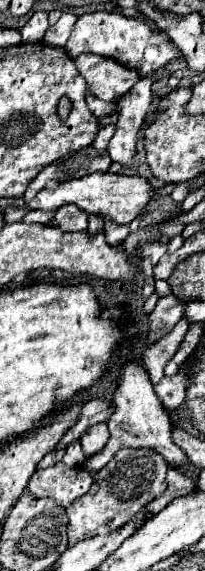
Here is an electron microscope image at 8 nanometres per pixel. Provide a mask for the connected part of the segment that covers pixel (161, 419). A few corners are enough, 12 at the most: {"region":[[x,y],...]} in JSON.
{"region":[[125,365],[107,421],[111,437],[83,467],[97,473],[121,447],[189,465],[143,367]]}

